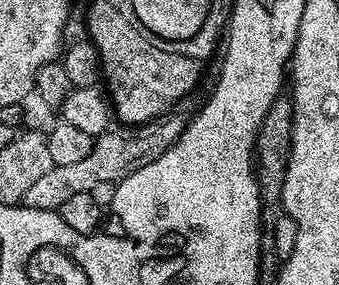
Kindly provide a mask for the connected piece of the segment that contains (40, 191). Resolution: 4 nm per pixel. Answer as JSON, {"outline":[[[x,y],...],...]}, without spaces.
{"outline":[[[166,114],[154,120],[148,120],[146,124],[130,124],[122,127],[120,129],[122,132],[110,130],[96,137],[91,154],[87,154],[87,158],[67,166],[53,166],[51,170],[47,170],[47,174],[42,174],[27,190],[23,201],[24,207],[53,214],[63,206],[63,202],[67,202],[67,198],[72,198],[74,194],[92,193],[99,182],[116,184],[117,181],[135,174],[135,170],[143,170],[143,166],[155,162],[155,158],[159,158],[159,154],[166,152],[185,131],[186,117],[177,115]]]}

